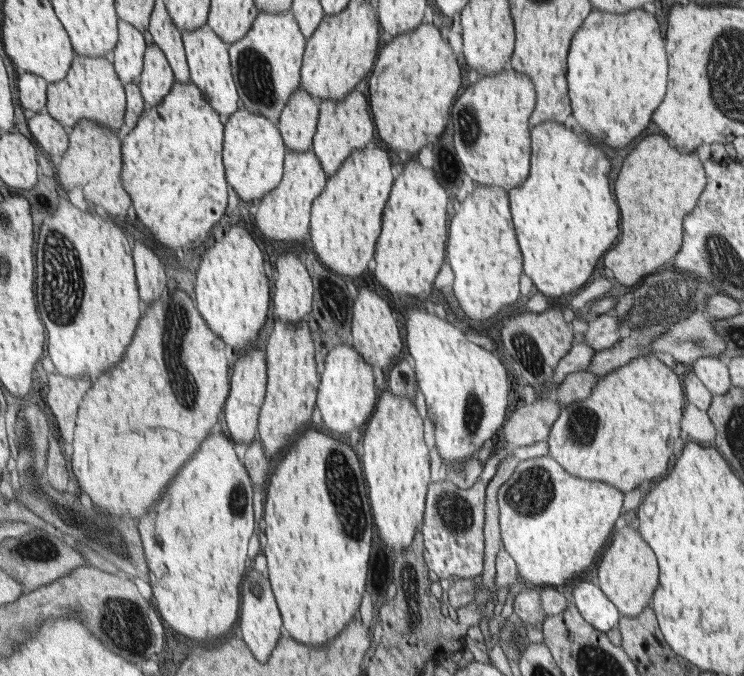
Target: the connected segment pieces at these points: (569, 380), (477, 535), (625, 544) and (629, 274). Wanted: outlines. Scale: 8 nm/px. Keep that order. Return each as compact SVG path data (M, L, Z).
M578 371L568 374L560 382L556 394L554 394L554 397L558 399L561 410L570 403L588 398L591 395L593 386L596 386L600 379L601 377L590 371Z
M541 440L532 446L505 447L493 451L486 461L477 481L466 490L457 487L454 482L442 479L440 482L431 483L425 501L425 518L420 526L423 536L423 556L428 568L435 572L438 578L452 576L474 579L484 570L484 524L486 524L486 490L490 480L498 472L498 465L508 455L514 455L521 461L529 458L538 458L549 454L546 440Z
M631 526L615 531L606 554L597 566L598 586L626 617L638 616L652 604L660 581L660 566L653 547Z
M663 135L645 137L624 160L622 168L614 184L614 194L621 206L622 234L614 250L606 254L604 266L629 289L677 256L684 241L685 218L697 206L707 186L707 174L696 153L673 147Z

